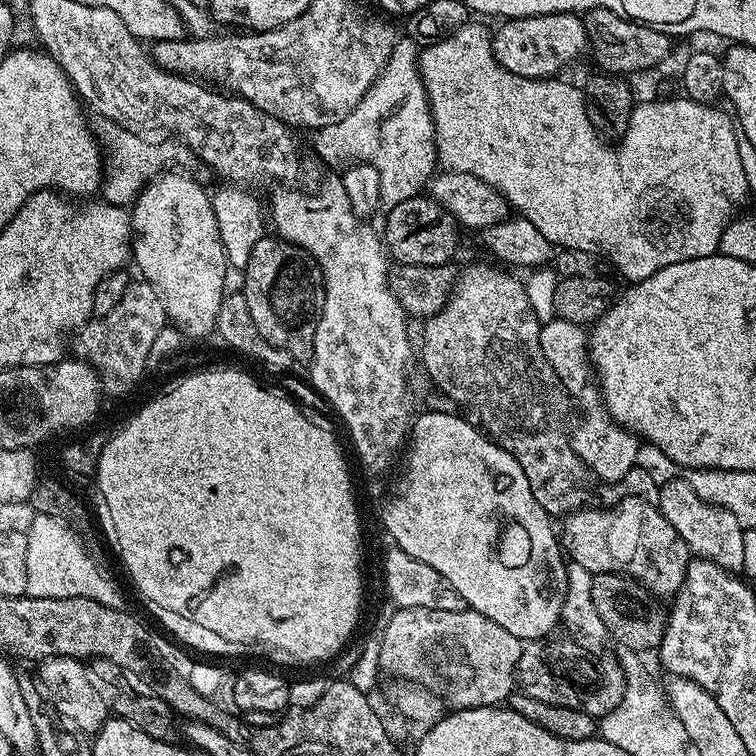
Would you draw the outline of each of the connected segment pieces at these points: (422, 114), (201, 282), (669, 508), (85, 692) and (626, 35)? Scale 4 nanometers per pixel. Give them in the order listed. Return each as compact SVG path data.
M411 38L397 39L386 66L380 71L379 78L370 86L362 102L358 102L358 106L354 106L354 110L350 110L350 114L346 114L342 122L334 122L334 126L315 129L314 136L316 136L316 152L328 164L344 160L343 162L370 162L375 166L380 175L381 205L391 206L411 196L419 195L421 189L437 171L438 161L434 118L424 83L420 81L416 41Z
M161 171L145 184L135 204L131 205L132 254L145 281L156 289L164 303L164 315L170 324L189 341L212 336L216 331L216 319L220 304L225 298L224 279L230 275L228 259L222 246L218 230L218 218L214 200L204 193L204 188L196 180L183 176L180 172Z
M682 479L671 480L660 485L660 499L658 507L661 514L678 530L682 542L686 542L689 553L699 559L709 560L733 574L743 573L744 559L746 558L746 529L730 514L730 510L719 508L716 504L706 502L694 494L693 488L686 486Z
M66 654L41 659L39 664L39 687L52 711L56 713L59 723L69 732L83 734L88 738L95 737L102 725L109 720L110 709L107 695L93 676L91 667L85 661L75 660Z
M596 8L583 17L584 29L588 35L590 56L601 64L605 73L629 74L634 71L657 69L663 59L670 56L674 42L667 36L667 31L659 27L642 24L639 20L627 20L624 16L614 14L614 10Z

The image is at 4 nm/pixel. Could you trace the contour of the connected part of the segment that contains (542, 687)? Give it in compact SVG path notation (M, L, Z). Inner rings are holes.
M529 640L518 658L516 683L519 691L550 702L554 706L570 706L586 714L602 718L619 706L624 697L624 670L619 663L591 656L583 643L572 640ZM580 643L580 644L575 644Z

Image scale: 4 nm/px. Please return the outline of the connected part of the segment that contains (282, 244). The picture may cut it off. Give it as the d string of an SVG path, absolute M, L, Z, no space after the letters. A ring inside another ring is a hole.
M266 234L254 246L242 276L246 306L250 306L250 318L254 318L260 337L290 354L293 361L311 361L314 334L324 309L324 276L315 260L297 244Z

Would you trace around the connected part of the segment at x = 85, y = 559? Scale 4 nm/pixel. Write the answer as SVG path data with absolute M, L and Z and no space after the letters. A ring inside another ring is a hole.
M39 514L31 517L32 525L26 528L28 533L28 549L26 550L26 593L34 598L88 598L94 602L100 602L102 606L111 608L121 607L120 592L116 589L116 584L92 561L90 553L84 549L81 537L75 528L64 523L58 518L41 516Z

